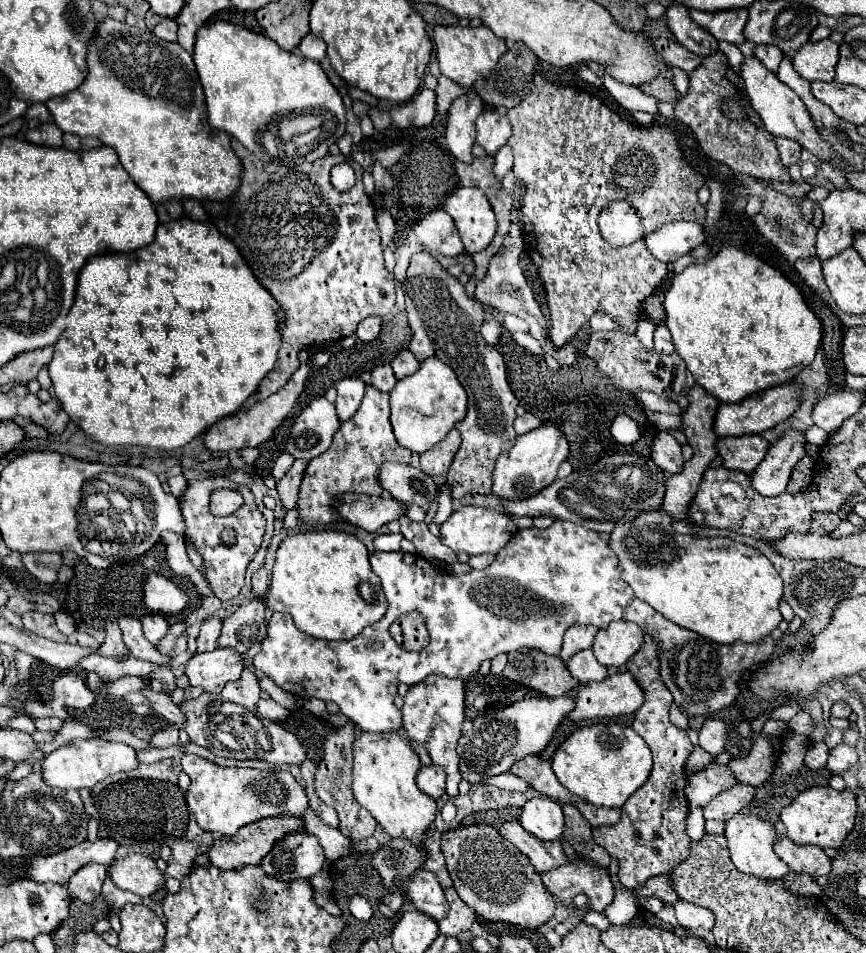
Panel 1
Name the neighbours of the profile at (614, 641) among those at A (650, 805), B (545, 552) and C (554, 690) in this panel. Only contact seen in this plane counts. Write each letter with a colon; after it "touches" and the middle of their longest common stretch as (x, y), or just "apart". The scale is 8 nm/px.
A: touches (636, 651)
B: touches (610, 623)
C: apart

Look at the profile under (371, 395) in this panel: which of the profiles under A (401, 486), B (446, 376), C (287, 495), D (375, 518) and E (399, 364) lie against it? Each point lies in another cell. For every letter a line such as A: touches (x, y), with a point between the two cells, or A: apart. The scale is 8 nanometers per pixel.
A: touches (380, 469)
B: touches (393, 430)
C: touches (300, 483)
D: touches (354, 492)
E: apart

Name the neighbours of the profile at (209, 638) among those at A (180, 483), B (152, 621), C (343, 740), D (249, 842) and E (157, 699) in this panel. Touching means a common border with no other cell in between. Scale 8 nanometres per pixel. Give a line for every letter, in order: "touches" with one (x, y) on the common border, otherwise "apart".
A: apart
B: apart
C: apart
D: apart
E: apart

